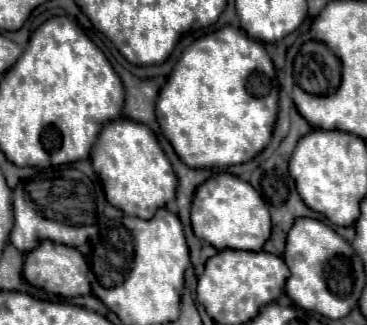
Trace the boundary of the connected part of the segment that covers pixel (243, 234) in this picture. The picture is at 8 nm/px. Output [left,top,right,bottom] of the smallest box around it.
[192,174,270,250]

